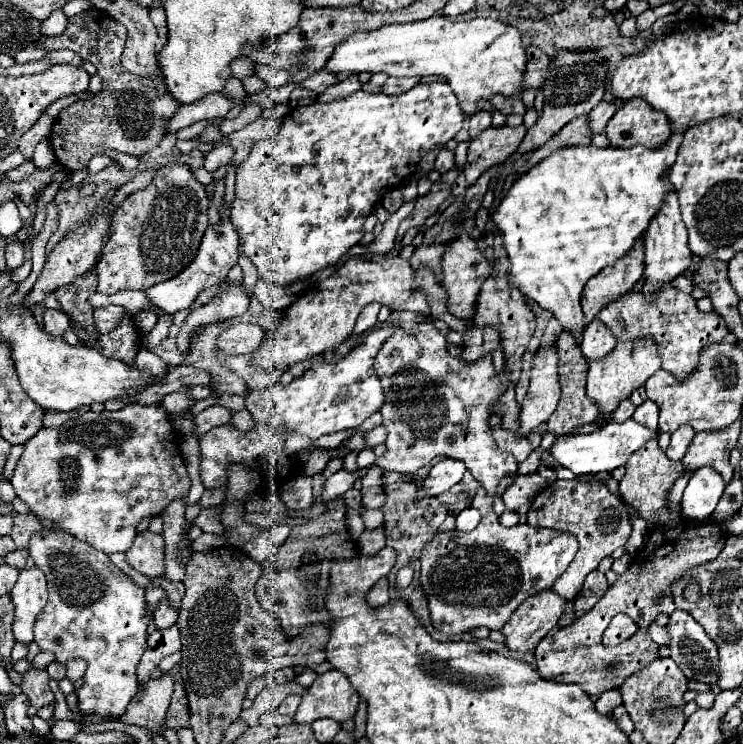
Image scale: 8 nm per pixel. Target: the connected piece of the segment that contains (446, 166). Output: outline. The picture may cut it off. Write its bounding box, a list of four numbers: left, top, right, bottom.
[435,149,455,173]

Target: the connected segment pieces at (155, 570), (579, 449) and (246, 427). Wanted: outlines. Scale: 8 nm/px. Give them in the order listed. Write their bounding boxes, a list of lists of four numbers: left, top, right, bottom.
[[125,531,163,577],[549,419,657,475],[231,409,255,432]]

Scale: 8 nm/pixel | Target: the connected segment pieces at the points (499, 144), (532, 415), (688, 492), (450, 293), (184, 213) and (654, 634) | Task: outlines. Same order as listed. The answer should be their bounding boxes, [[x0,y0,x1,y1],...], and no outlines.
[[465,127,527,185],[519,345,559,435],[681,469,723,521],[441,237,489,319],[97,165,207,295],[647,625,667,645]]

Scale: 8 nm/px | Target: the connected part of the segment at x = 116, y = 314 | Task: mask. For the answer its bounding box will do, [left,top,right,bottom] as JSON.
[93,305,125,333]

